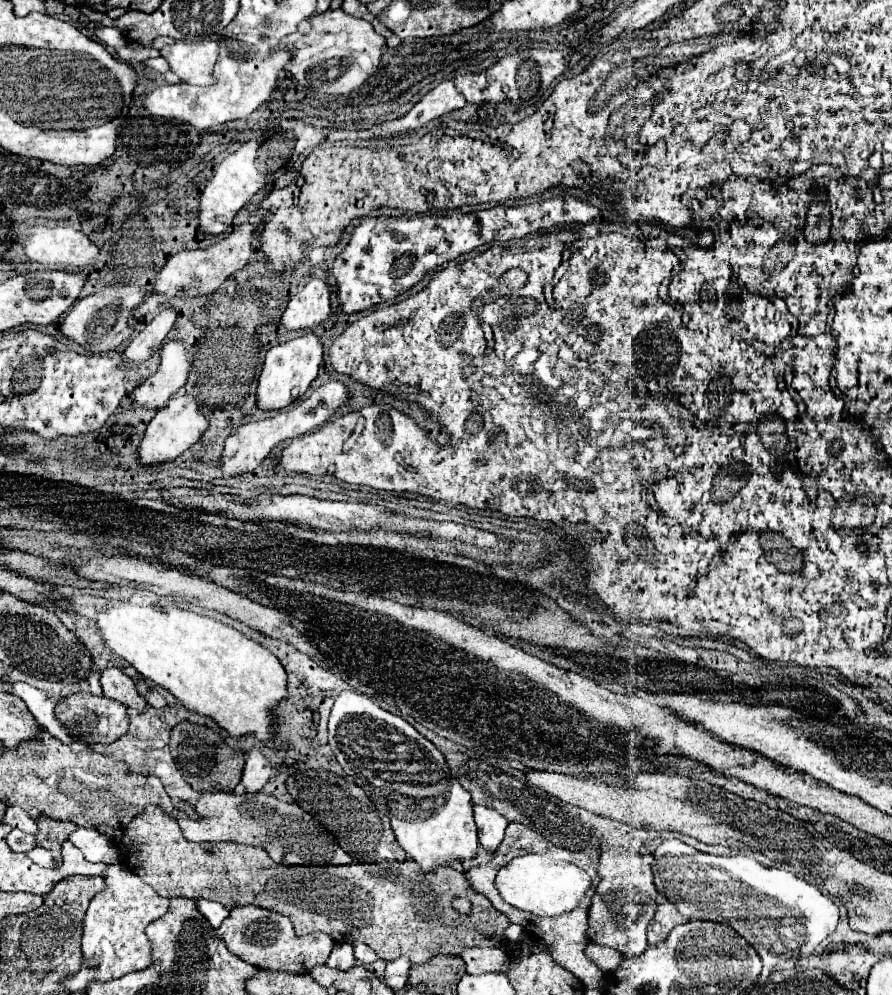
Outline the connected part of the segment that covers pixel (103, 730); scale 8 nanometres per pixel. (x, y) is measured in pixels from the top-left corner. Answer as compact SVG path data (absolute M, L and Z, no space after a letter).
M70 694L64 700L56 704L56 718L64 728L70 732L72 738L86 742L86 744L112 744L118 740L126 730L128 730L128 716L126 716L124 704L116 704L104 696L94 696L94 694Z

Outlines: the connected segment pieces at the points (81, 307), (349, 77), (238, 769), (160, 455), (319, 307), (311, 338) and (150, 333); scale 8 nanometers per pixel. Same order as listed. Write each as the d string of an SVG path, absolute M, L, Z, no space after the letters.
M104 286L100 292L86 296L74 304L68 316L60 324L60 332L80 344L90 354L104 354L118 350L134 332L134 310L144 300L144 292L138 286Z
M338 8L304 20L294 34L280 42L280 50L292 54L284 70L298 84L322 94L346 96L360 88L378 70L384 44L386 38L376 34L370 22L354 18Z
M180 722L170 734L170 752L184 780L198 792L232 792L242 778L244 756L230 750L222 742L220 734L206 726Z
M174 396L168 408L156 412L152 422L148 424L144 438L138 448L138 462L142 466L160 466L166 462L174 462L182 452L186 452L192 444L196 444L202 432L208 428L208 420L198 408L198 400L194 396Z
M312 278L288 304L282 314L286 330L310 330L320 326L330 314L330 290L320 278Z
M314 334L294 338L286 344L278 344L268 350L256 392L256 406L260 410L280 410L298 400L310 386L310 382L318 376L318 368L322 362L322 344Z
M164 308L162 312L158 312L156 318L148 322L146 328L126 346L122 360L124 362L144 362L154 352L158 352L166 340L166 334L172 330L176 316L178 312L172 308Z

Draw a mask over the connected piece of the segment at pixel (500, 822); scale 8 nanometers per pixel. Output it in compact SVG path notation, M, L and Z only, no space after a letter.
M474 808L474 816L476 816L476 828L478 828L478 840L482 844L482 848L490 854L494 854L504 838L504 830L508 826L508 822L504 820L504 816L500 816L498 812L492 812L492 808Z

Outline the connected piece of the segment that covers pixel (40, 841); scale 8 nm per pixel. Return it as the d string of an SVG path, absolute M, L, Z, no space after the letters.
M44 814L36 818L36 824L38 824L38 834L34 834L36 846L48 848L52 852L52 856L54 856L54 864L58 866L62 862L62 854L60 854L62 844L76 830L76 824L52 820L52 818L44 816Z

